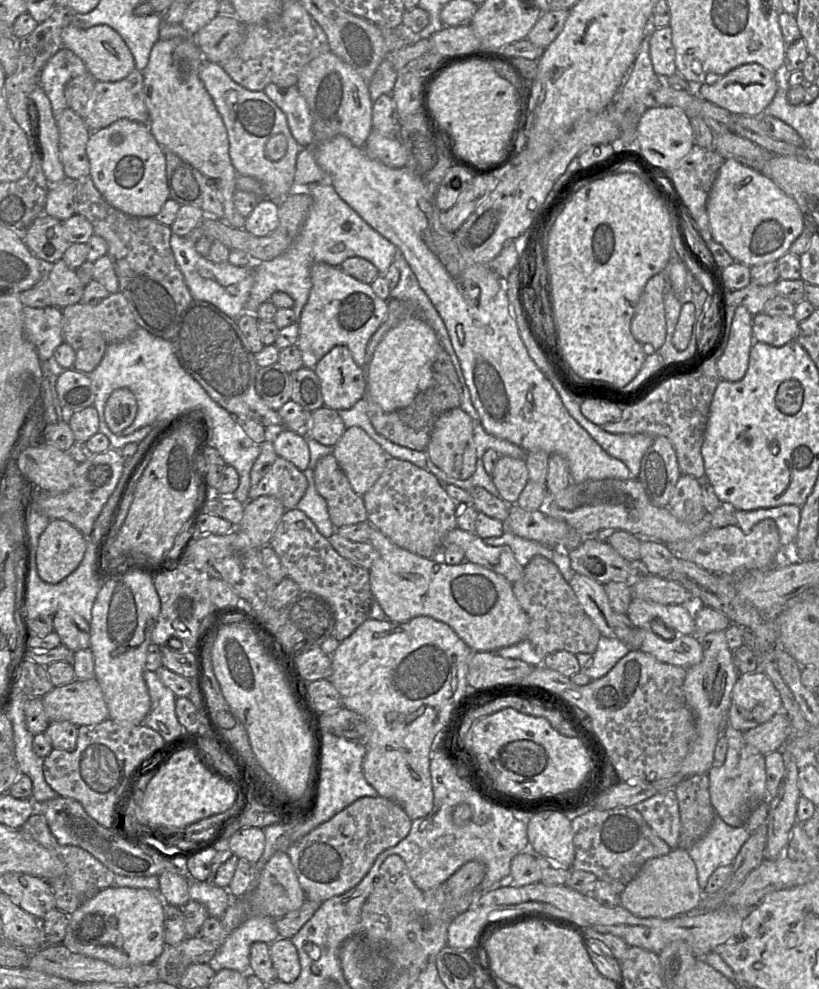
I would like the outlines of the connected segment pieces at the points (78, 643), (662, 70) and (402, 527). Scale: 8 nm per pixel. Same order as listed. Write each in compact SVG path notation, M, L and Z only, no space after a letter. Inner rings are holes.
M58 610L52 618L61 644L73 652L90 648L90 624L81 615L74 611Z
M671 28L655 29L650 39L650 58L655 73L660 78L669 78L677 74L675 48L672 43Z
M389 458L375 484L363 496L368 521L395 545L427 559L438 559L442 540L457 527L457 504L447 494L442 481L427 468Z

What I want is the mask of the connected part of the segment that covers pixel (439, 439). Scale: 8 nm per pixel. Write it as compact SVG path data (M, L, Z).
M457 407L443 413L434 424L425 452L434 465L452 478L466 480L476 470L475 423L474 419Z

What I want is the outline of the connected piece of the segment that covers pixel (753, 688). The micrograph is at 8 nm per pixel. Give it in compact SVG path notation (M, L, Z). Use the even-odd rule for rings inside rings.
M762 671L739 675L733 687L727 723L745 732L755 728L782 710L778 690Z

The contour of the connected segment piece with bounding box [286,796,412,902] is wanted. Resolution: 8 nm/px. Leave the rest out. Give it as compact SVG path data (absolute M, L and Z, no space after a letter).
M381 796L362 797L319 825L286 852L306 899L324 902L355 887L380 853L408 835L411 825L412 820L399 804Z

